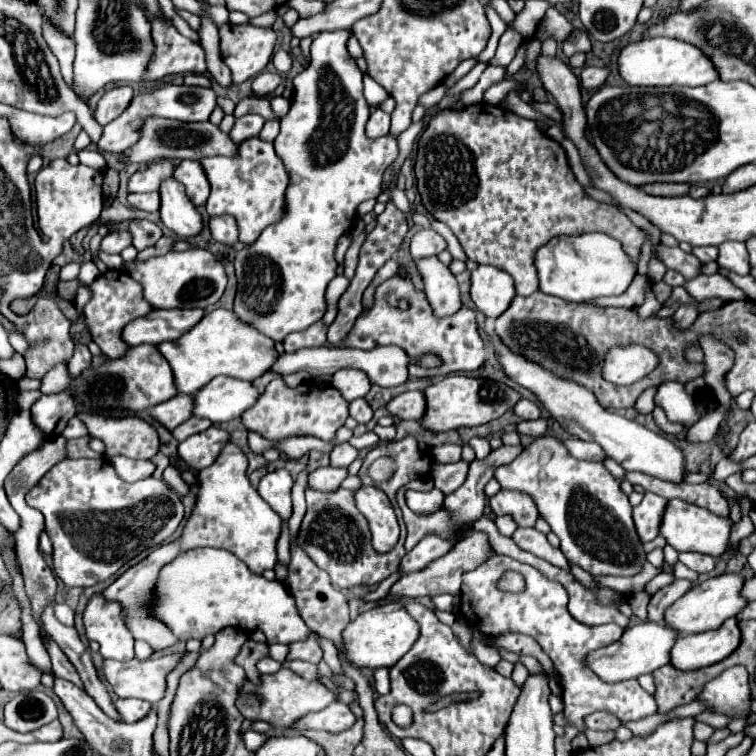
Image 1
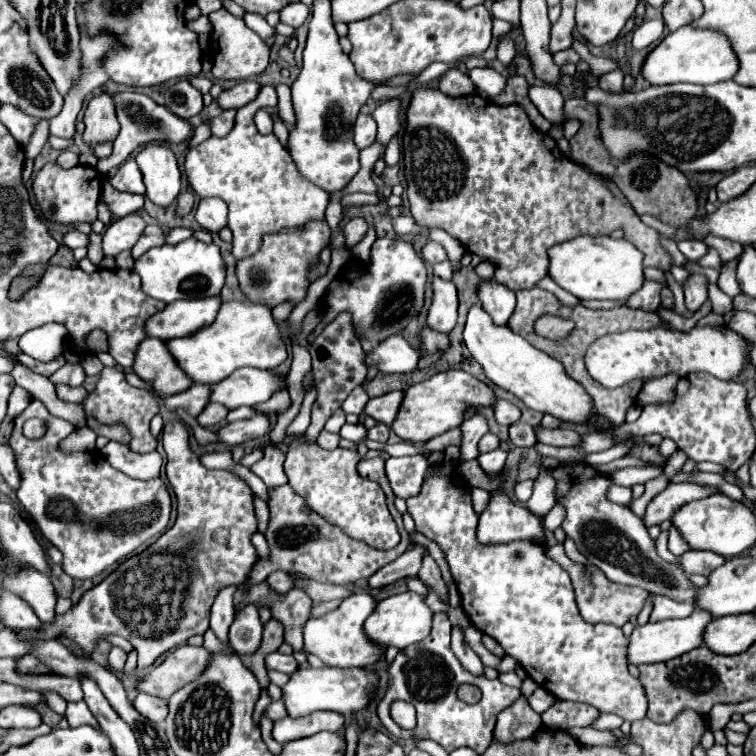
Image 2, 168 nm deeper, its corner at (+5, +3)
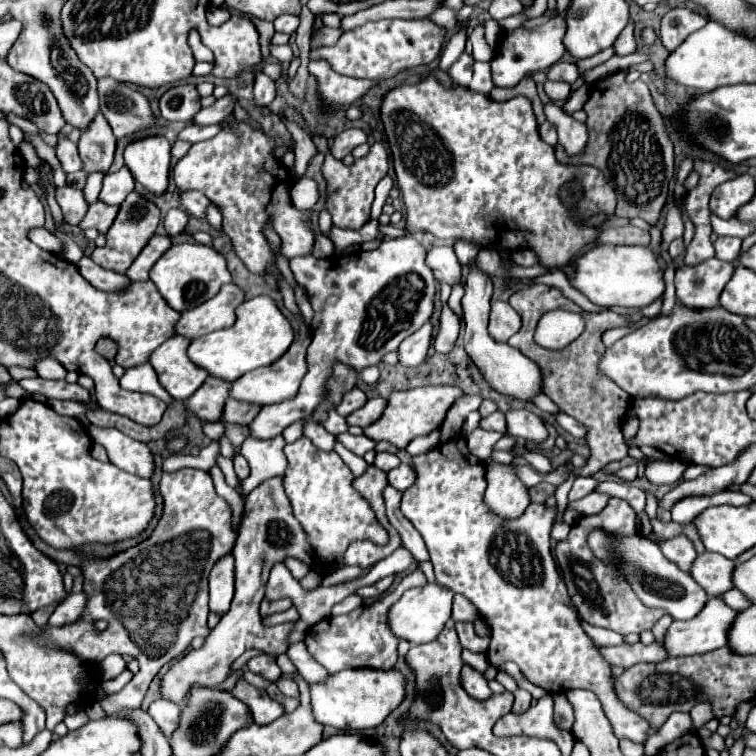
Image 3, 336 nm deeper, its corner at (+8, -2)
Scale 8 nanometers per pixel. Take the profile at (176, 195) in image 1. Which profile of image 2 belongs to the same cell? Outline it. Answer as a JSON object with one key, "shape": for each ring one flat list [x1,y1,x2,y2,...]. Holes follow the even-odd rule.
{"shape":[[146,145,136,155,136,163,144,177,146,197,160,207,168,207,180,193,180,171,172,149,166,145]]}

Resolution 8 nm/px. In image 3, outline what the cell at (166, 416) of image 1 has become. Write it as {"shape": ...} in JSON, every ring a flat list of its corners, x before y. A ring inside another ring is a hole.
{"shape":[[207,378,197,394,189,396,183,404,185,408,205,422,217,422,221,418,221,406,229,398,229,384,219,382,219,378]]}

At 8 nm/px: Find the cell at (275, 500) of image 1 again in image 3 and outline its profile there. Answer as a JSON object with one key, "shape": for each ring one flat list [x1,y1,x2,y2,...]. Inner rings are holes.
{"shape":[[281,436,269,438,269,440,255,440,247,438,241,446,241,454,247,458,251,466,251,474,241,480,241,488,245,494,249,494,253,488,257,488,261,482,269,478,281,478,287,470,287,458,283,454,285,440]]}

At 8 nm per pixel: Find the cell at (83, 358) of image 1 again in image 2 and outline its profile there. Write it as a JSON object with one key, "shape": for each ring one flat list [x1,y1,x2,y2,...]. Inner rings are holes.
{"shape":[[66,363,66,365,60,367,56,373,52,373,48,379,50,379,54,385,64,383,64,385,70,385,70,387,78,387,78,385,84,383,86,375,84,375,84,369,82,369,80,365,70,365,70,363]]}

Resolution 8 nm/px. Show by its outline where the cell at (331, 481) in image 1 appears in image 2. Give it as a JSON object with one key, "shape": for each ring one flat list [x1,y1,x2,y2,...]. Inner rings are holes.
{"shape":[[302,435,288,445,284,469,290,479,290,487,306,501,312,511,332,521,332,525,344,529,344,533,348,533,352,539,362,539,374,549,392,549,396,543,400,543,400,533,386,507,384,491,378,483,358,475,358,461,360,455,354,451,340,447,326,451,320,445,306,441,306,435]]}

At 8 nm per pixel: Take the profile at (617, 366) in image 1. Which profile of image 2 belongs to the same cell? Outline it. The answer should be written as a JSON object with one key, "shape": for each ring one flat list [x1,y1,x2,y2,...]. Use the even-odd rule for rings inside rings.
{"shape":[[658,325,648,331,624,331,600,337,586,353,588,373,608,389,634,379,652,381,670,373,676,377,686,377,688,373,710,373,716,379,734,381,748,363,748,343,728,325,696,325,686,333,672,329,670,325]]}

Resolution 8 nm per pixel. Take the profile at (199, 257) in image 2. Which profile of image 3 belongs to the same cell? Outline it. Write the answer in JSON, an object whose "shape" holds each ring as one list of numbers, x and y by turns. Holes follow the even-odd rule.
{"shape":[[193,242,173,244,153,264,153,268,149,270,149,278,157,286,159,294,167,300,167,304,177,312,207,302,219,292,223,284,231,282,231,274,227,270,225,258,213,246,203,246,203,244,193,244]]}

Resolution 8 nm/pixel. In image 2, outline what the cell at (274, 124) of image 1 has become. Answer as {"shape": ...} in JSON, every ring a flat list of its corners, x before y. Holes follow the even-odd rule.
{"shape":[[260,109,260,111,256,113,254,121,256,121,256,127,258,127,260,133,264,133,264,135,266,135,266,133,272,133,272,125,274,125,274,121,272,121,272,117,270,117,268,111]]}

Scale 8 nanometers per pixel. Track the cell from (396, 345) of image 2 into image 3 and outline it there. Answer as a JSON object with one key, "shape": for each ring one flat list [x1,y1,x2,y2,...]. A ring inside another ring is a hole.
{"shape":[[427,322,425,326,421,326,417,332,413,332,411,336,407,336,401,346,397,348,397,356,399,356,399,364,407,366,407,368,415,368,419,366,429,350,429,342,431,342,431,322]]}

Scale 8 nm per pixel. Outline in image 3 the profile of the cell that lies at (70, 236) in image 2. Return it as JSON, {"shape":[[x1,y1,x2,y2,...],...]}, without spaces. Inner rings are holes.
{"shape":[[45,228,31,230,31,232,29,232,29,236,31,236,31,240,33,240,37,246,45,248,47,252,55,252,55,254,59,254,59,252,63,250,63,240,61,240,61,238,57,238,55,234,47,232]]}

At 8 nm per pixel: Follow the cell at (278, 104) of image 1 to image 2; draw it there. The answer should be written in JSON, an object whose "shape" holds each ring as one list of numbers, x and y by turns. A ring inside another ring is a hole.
{"shape":[[264,85,254,101,236,111,236,123,224,139,206,139,190,149,184,169,190,187,198,197,220,197,228,205,228,227,234,235,234,257,244,259,260,251,262,237,288,227,302,227,308,221,324,219,328,193,308,179,300,177,290,153,274,135,258,133,254,113,266,106,276,106,278,95,272,85]]}

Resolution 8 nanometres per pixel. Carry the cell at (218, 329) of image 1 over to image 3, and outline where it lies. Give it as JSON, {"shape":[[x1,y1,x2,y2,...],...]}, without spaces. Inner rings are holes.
{"shape":[[269,296,245,300,241,306,237,306,235,316,237,318,233,326,191,340,187,348,187,356,195,366,203,368,209,376,221,378,225,382,233,382,245,372,273,364,287,352,293,342,293,328,289,320,279,312,279,308]]}

